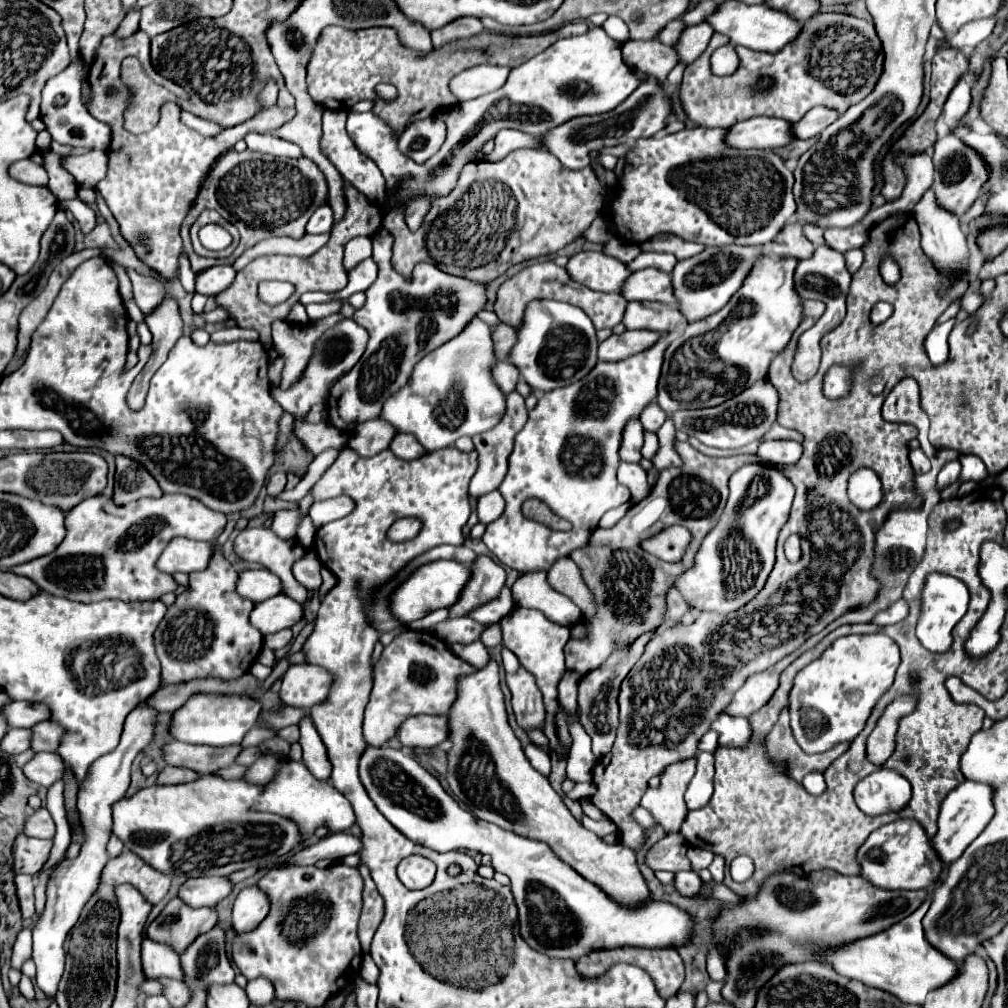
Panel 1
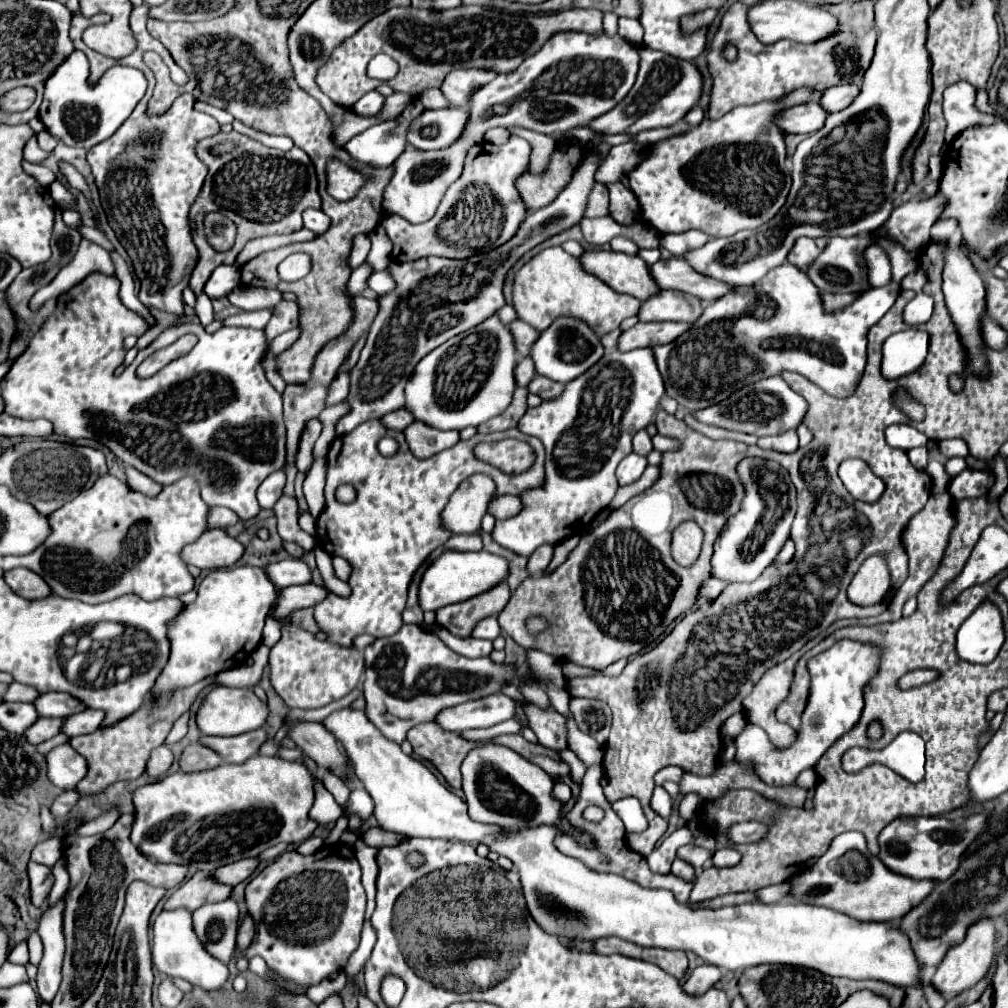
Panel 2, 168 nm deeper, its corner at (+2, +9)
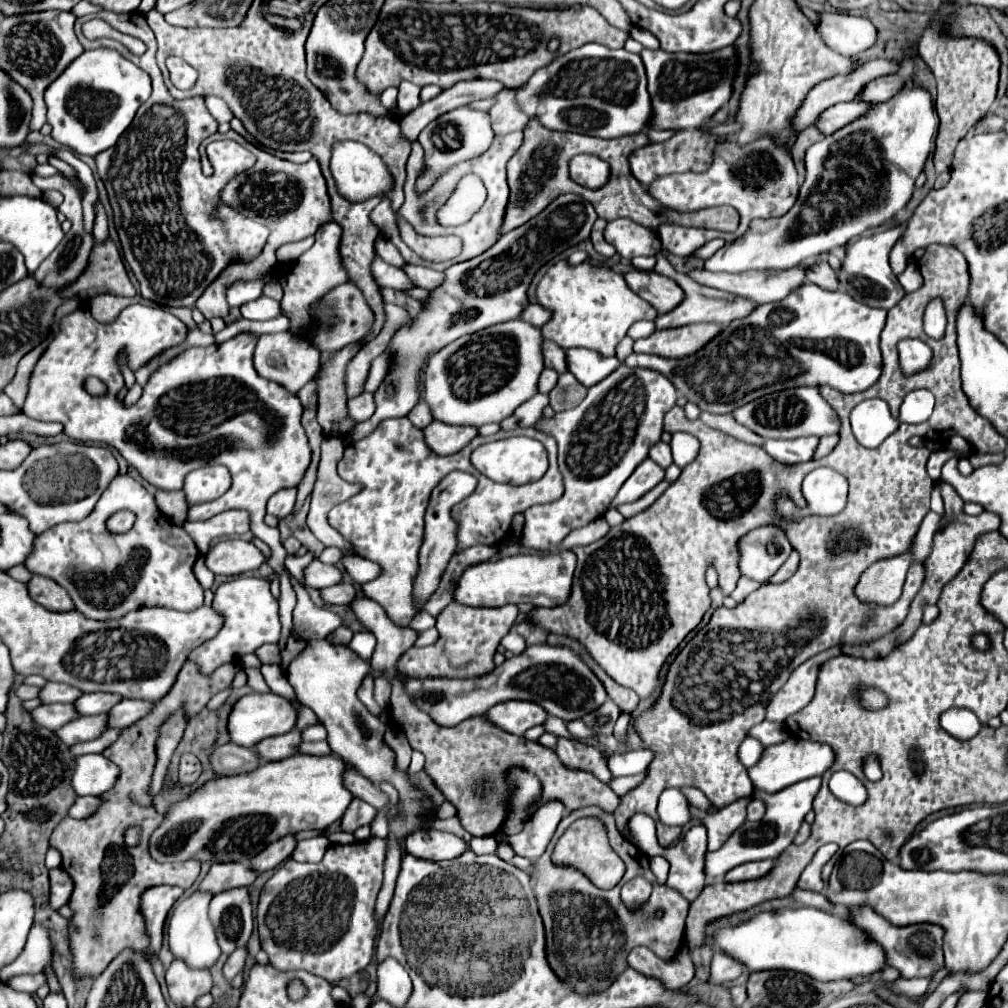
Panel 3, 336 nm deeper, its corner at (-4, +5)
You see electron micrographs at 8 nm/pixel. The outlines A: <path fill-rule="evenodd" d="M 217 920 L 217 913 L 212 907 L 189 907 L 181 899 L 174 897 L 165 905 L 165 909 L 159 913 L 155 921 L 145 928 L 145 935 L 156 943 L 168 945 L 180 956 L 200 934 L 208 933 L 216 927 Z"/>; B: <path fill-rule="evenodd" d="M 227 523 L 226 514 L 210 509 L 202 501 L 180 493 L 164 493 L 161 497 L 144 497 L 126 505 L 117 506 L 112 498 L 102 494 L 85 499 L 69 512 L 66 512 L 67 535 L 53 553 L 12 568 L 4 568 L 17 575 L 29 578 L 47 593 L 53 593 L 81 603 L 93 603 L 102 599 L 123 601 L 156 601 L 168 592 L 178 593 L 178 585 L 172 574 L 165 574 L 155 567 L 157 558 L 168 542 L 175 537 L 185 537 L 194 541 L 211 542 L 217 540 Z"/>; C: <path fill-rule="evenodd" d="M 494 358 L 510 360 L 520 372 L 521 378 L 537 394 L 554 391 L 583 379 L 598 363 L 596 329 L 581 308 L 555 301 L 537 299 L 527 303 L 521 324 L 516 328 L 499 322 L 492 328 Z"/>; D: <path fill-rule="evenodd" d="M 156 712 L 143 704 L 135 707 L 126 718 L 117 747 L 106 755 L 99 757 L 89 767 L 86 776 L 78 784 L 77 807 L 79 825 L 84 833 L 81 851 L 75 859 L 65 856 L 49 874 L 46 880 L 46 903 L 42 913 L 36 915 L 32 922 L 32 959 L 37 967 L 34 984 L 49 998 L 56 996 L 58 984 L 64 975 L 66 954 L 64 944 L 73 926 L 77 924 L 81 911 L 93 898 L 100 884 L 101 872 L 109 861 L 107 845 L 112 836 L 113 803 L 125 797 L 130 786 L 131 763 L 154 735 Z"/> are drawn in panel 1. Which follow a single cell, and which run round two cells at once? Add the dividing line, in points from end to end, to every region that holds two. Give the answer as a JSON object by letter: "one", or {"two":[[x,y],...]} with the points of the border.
{"A":"one","B":"one","C":{"two":[[516,328],[515,339],[508,350],[507,358]]},"D":"one"}

